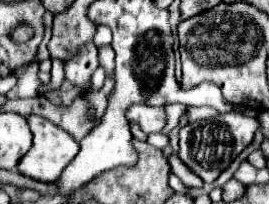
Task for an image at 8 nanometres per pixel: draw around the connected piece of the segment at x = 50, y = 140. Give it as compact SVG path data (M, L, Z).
M29 115L27 123L33 133L33 145L21 157L17 169L25 177L53 183L61 177L61 171L75 159L79 143L67 131L39 115Z

